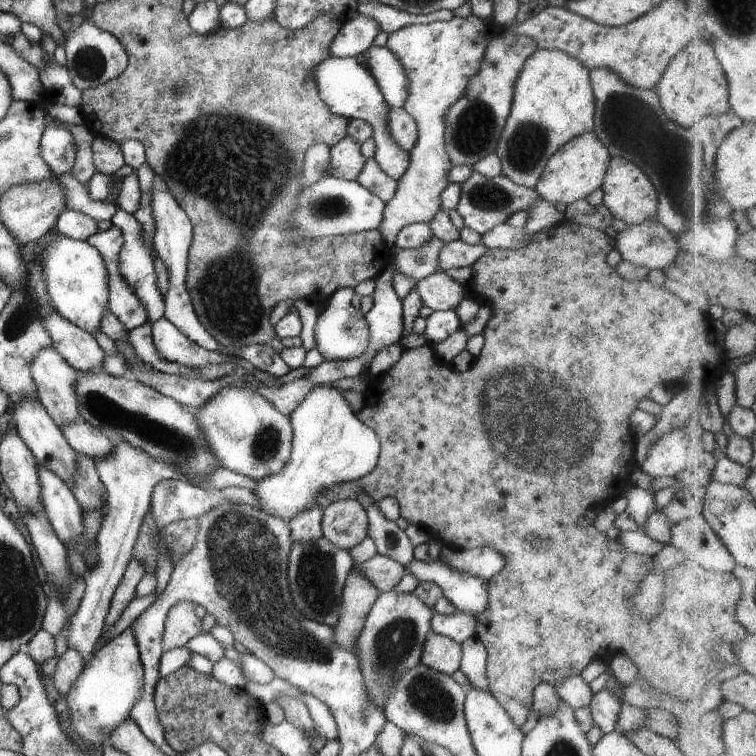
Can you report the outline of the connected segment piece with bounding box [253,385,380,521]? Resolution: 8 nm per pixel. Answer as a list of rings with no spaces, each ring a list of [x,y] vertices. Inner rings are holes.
[[[320,385],[309,392],[289,414],[289,422],[293,436],[287,464],[279,472],[255,480],[253,490],[259,500],[257,508],[284,521],[291,520],[316,500],[323,502],[321,495],[325,488],[357,480],[371,472],[380,450],[377,435],[355,418],[355,413],[343,400],[343,392],[330,385]]]

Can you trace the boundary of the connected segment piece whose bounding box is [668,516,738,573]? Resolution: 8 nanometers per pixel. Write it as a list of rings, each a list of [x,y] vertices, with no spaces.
[[[704,516],[685,518],[679,524],[670,525],[669,534],[668,544],[680,550],[687,563],[701,563],[718,573],[733,573],[738,565]]]

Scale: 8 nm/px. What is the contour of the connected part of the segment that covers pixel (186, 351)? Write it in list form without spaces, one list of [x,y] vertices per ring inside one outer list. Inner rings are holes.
[[[160,319],[152,324],[151,342],[163,360],[176,362],[191,368],[206,367],[221,362],[233,363],[232,355],[222,355],[217,351],[207,351],[185,338],[175,326]]]

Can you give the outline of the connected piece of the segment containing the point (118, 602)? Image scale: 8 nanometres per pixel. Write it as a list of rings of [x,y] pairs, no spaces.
[[[132,558],[127,563],[121,580],[119,580],[119,584],[117,588],[115,588],[113,596],[111,596],[109,610],[107,610],[105,620],[103,620],[101,634],[99,634],[99,638],[95,640],[95,644],[93,644],[93,651],[97,650],[104,642],[107,642],[107,638],[105,638],[103,634],[117,622],[117,618],[119,618],[121,611],[125,610],[127,603],[134,597],[135,587],[144,572],[145,566],[143,566],[143,562],[141,562],[139,558]]]

